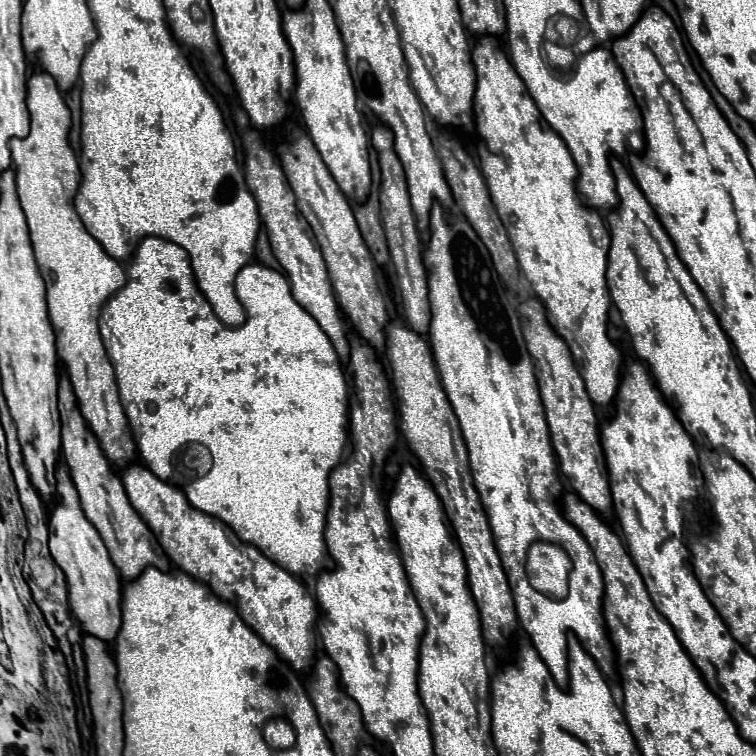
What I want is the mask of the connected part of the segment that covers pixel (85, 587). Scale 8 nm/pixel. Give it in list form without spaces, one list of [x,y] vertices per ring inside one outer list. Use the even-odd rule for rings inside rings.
[[[63,461],[59,463],[59,469],[55,473],[59,485],[59,505],[49,509],[49,549],[51,555],[55,559],[55,563],[63,569],[65,579],[67,579],[67,587],[69,587],[69,607],[71,607],[71,615],[77,619],[77,623],[81,625],[81,631],[87,635],[93,635],[101,641],[115,641],[119,629],[121,629],[121,577],[119,571],[115,569],[113,561],[109,559],[107,547],[103,545],[97,529],[87,521],[81,505],[79,505],[79,495],[77,489],[67,473],[67,467],[63,465]]]

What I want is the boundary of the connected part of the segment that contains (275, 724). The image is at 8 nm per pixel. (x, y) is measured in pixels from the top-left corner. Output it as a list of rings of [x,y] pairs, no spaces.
[[[275,717],[271,719],[265,729],[263,729],[263,737],[267,741],[267,745],[271,747],[293,747],[297,737],[295,737],[295,729],[293,725],[285,719],[285,717]]]

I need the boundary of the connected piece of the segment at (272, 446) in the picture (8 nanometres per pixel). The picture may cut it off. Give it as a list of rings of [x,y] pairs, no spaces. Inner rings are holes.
[[[145,237],[141,241],[141,245],[137,247],[135,255],[127,261],[127,265],[125,265],[127,283],[117,293],[113,293],[109,297],[109,301],[103,305],[101,317],[99,317],[99,331],[101,331],[103,345],[107,349],[109,361],[115,369],[121,405],[125,409],[129,427],[133,431],[133,439],[137,443],[139,455],[141,455],[143,463],[147,465],[147,469],[151,469],[161,481],[179,485],[183,489],[185,497],[189,499],[191,507],[225,521],[241,541],[255,545],[267,559],[275,561],[285,571],[289,571],[293,575],[305,575],[305,573],[317,575],[321,571],[335,569],[335,561],[331,561],[331,555],[327,553],[327,547],[325,547],[323,529],[325,529],[325,513],[327,513],[327,505],[329,505],[329,473],[341,461],[341,453],[343,453],[343,447],[347,441],[349,419],[347,419],[347,381],[345,381],[337,351],[331,345],[329,337],[323,333],[319,323],[305,309],[301,309],[301,305],[291,297],[287,279],[281,273],[277,273],[261,263],[249,263],[237,273],[235,293],[247,315],[247,321],[239,327],[225,325],[213,313],[211,305],[205,301],[203,293],[195,285],[189,253],[183,247],[179,247],[167,239],[161,239],[161,237]],[[191,441],[201,443],[211,451],[213,467],[205,477],[197,477],[197,479],[191,479],[189,483],[181,485],[173,479],[171,459],[179,447],[183,447],[185,443],[191,443]]]

